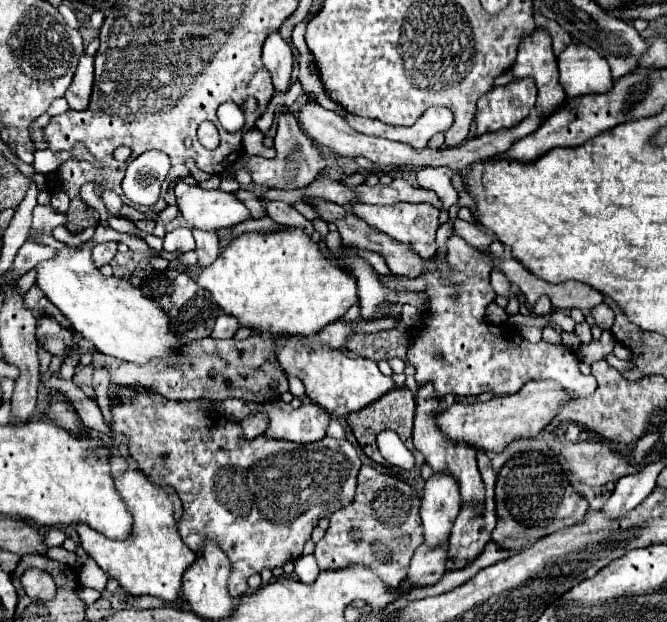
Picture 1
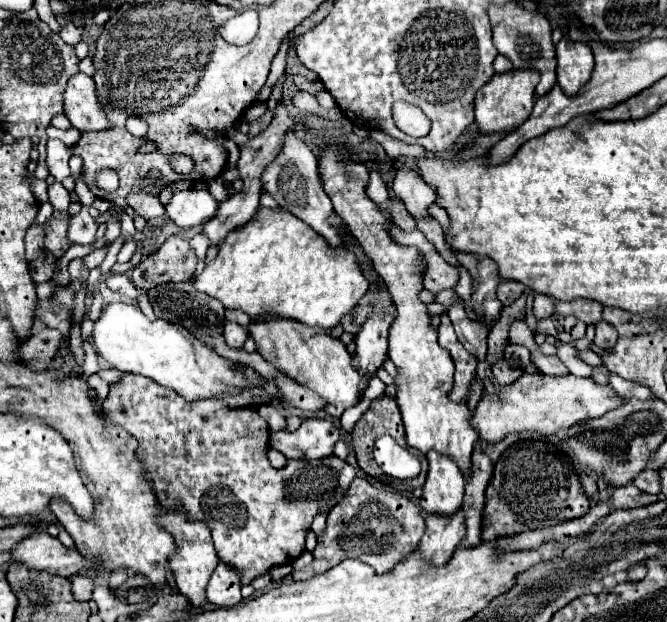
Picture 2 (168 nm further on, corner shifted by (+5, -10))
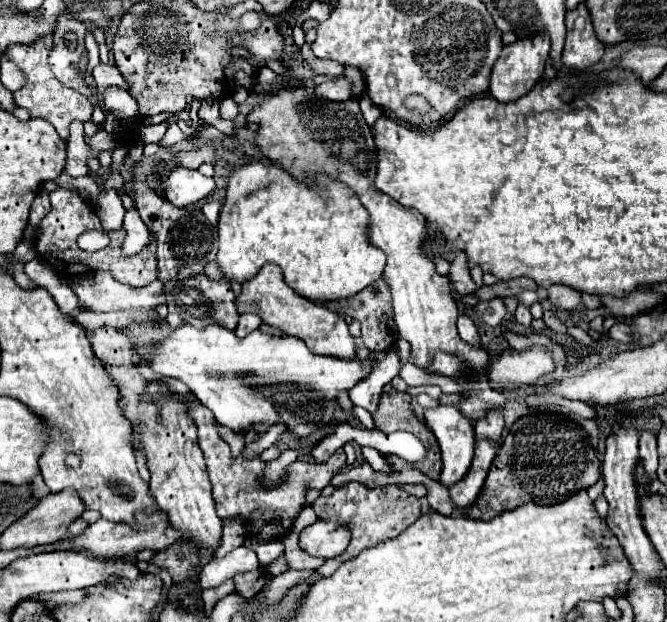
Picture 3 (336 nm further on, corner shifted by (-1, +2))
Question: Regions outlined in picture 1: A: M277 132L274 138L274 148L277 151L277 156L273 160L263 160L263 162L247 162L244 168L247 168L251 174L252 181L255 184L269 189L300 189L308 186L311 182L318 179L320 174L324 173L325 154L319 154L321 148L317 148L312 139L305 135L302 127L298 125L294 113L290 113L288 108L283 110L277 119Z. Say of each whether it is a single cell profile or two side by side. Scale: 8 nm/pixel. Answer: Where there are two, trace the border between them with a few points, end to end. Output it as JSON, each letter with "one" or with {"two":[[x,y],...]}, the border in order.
{"A":"one"}

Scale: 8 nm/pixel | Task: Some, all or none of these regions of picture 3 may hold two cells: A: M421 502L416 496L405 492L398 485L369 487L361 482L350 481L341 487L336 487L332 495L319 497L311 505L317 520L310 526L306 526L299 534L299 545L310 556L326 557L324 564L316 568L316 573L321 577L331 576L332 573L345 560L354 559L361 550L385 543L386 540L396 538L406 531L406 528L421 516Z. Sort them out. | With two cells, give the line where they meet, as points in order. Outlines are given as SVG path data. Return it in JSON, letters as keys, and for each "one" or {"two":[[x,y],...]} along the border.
{"A":{"two":[[318,519],[333,521],[343,526],[349,532],[346,547],[339,554],[326,558]]}}

